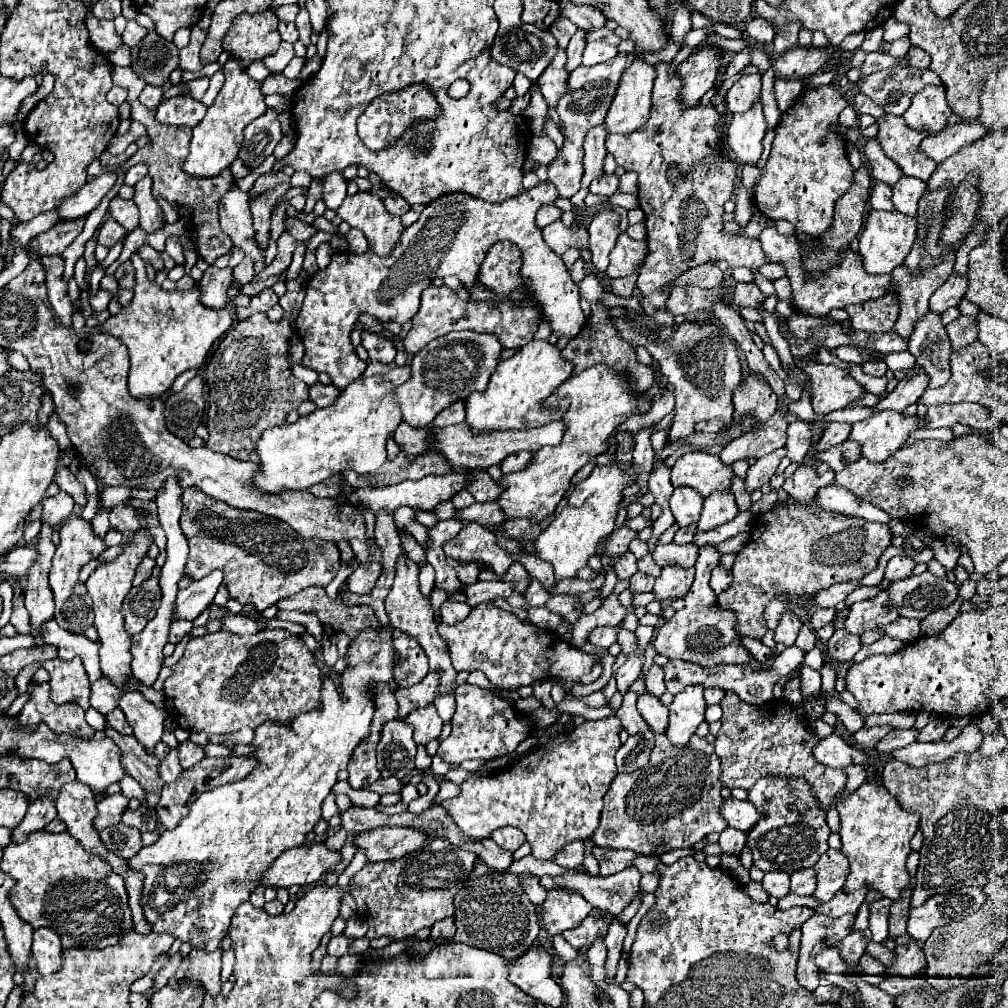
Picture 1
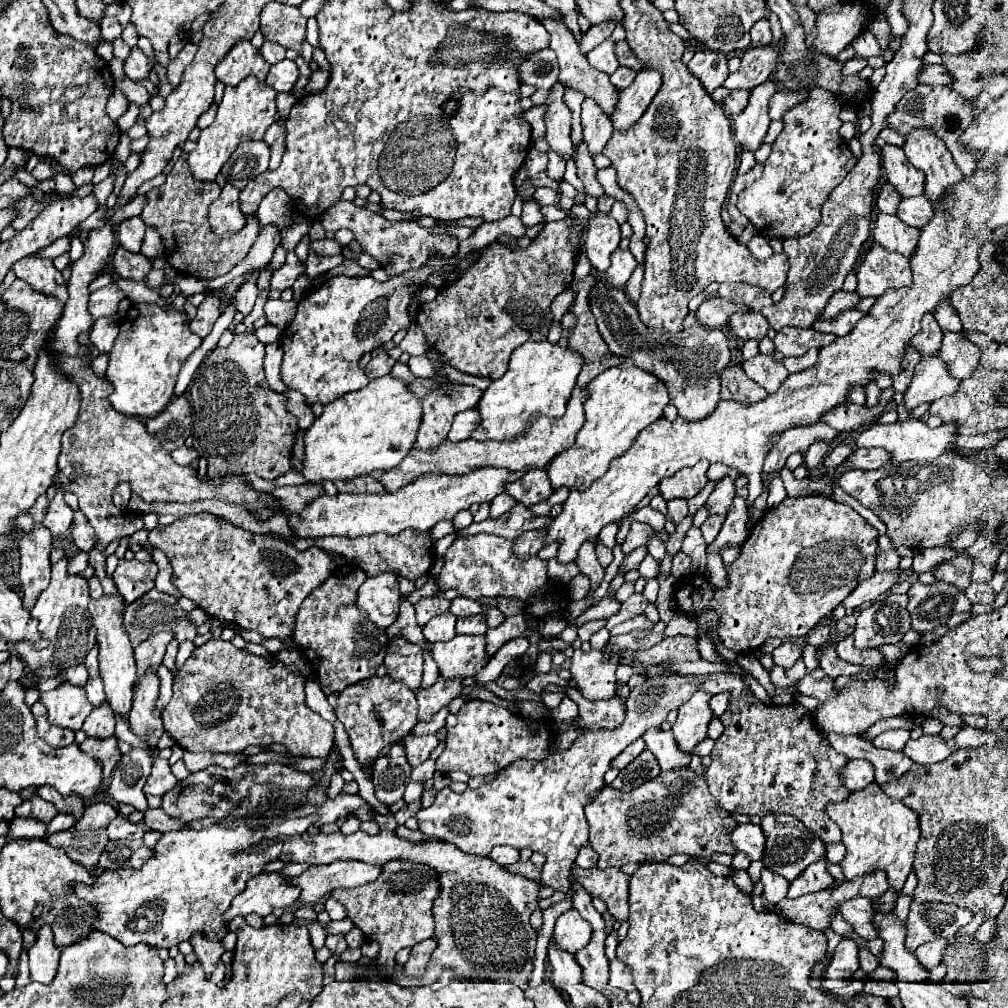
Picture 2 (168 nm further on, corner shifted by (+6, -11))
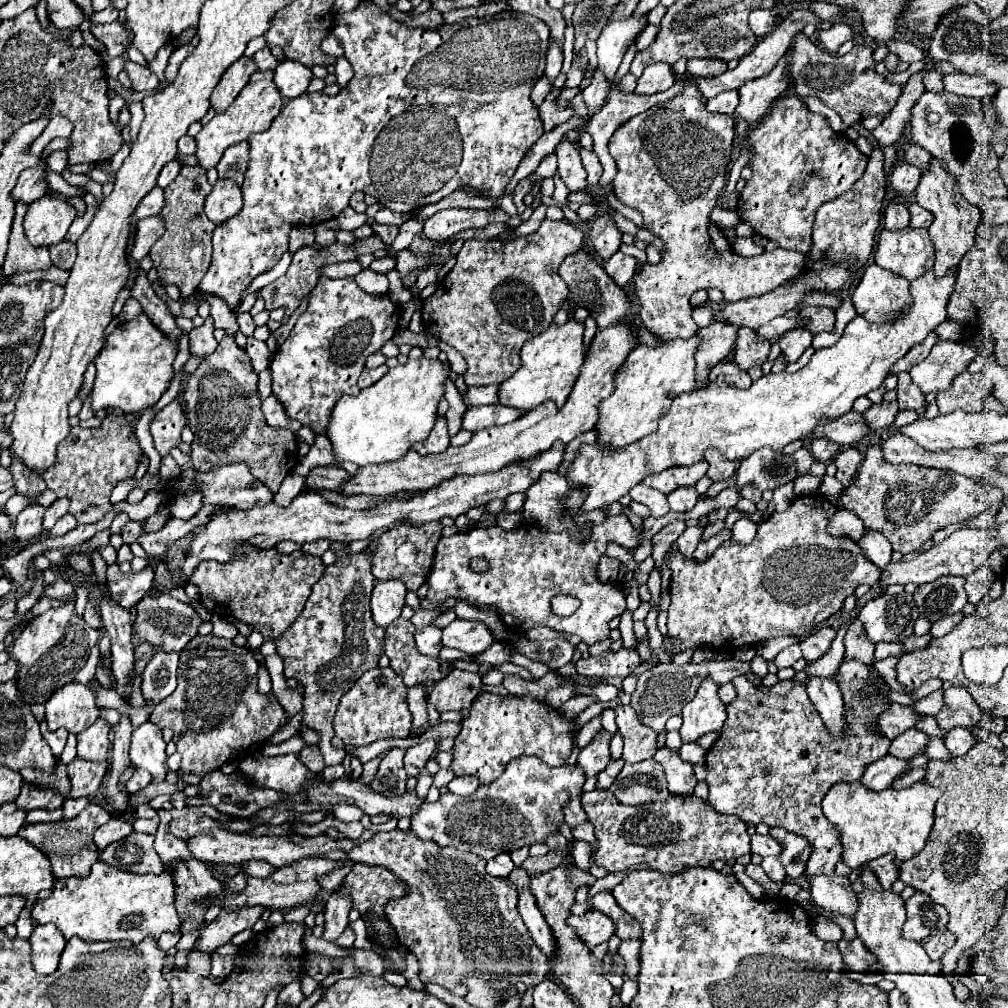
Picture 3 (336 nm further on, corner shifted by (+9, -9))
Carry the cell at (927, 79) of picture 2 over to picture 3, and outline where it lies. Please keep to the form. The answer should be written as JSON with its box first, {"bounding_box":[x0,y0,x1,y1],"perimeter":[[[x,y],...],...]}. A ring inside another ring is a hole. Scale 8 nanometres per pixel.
{"bounding_box":[942,72,998,102],"perimeter":[[[960,72],[944,74],[942,82],[944,82],[944,88],[948,92],[960,94],[960,96],[974,96],[980,102],[990,102],[998,92],[998,86],[988,82],[986,78],[968,76],[968,74],[960,74]]]}

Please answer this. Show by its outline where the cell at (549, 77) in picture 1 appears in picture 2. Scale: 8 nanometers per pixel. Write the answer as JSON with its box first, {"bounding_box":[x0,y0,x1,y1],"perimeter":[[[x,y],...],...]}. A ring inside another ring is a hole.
{"bounding_box":[545,84,573,160],"perimeter":[[[555,84],[555,88],[551,88],[551,94],[547,98],[549,110],[545,114],[545,126],[551,150],[557,152],[563,160],[569,160],[573,156],[571,110],[563,102],[563,92],[563,84]]]}

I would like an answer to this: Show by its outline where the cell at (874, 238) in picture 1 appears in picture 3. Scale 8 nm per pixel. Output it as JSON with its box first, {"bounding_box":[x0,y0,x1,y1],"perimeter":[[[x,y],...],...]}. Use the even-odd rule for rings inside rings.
{"bounding_box":[852,264,910,322],"perimeter":[[[876,264],[866,266],[852,294],[856,312],[864,314],[864,318],[870,322],[894,320],[908,300],[910,282],[900,278],[900,274],[892,274]]]}

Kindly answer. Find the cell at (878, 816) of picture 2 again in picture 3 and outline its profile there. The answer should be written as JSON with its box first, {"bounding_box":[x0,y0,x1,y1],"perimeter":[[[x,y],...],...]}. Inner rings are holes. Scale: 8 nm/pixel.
{"bounding_box":[822,782,940,870],"perimeter":[[[840,782],[834,784],[822,800],[822,810],[828,822],[838,830],[842,842],[842,862],[852,870],[858,870],[862,864],[884,856],[894,854],[896,866],[916,856],[928,840],[928,834],[934,824],[934,806],[940,798],[940,792],[924,782],[916,782],[904,790],[882,790],[872,792],[860,782]]]}

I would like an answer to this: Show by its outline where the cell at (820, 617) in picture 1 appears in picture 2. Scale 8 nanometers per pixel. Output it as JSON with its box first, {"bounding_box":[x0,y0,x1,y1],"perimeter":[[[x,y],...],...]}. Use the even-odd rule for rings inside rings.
{"bounding_box":[807,626,829,648],"perimeter":[[[819,626],[809,634],[807,644],[811,644],[813,648],[821,648],[827,640],[829,640],[829,626]]]}

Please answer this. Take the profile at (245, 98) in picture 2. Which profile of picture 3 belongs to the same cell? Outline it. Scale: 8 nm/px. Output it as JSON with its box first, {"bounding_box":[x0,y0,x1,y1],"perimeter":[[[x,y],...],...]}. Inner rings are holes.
{"bounding_box":[196,70,282,170],"perimeter":[[[272,70],[254,72],[250,76],[250,82],[242,88],[242,92],[232,102],[232,106],[228,110],[224,110],[224,112],[216,114],[202,128],[202,132],[196,136],[196,146],[198,146],[196,148],[196,158],[198,158],[198,164],[202,168],[206,168],[206,170],[214,168],[228,146],[234,146],[234,144],[246,140],[250,134],[268,130],[272,120],[280,114],[280,106],[282,106],[282,96],[280,96],[280,92],[276,90],[276,86],[272,82]]]}

